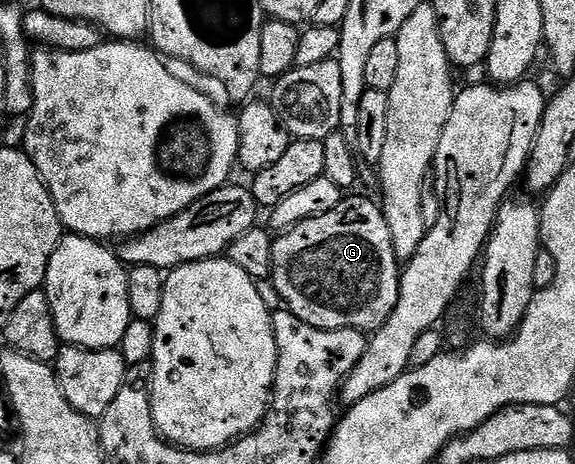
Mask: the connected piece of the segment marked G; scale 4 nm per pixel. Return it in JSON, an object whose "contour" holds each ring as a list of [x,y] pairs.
{"contour":[[[344,196],[333,211],[305,219],[292,229],[284,229],[273,240],[273,267],[270,280],[277,287],[279,300],[297,319],[318,329],[380,329],[393,315],[399,298],[401,262],[393,251],[383,210],[367,197]]]}

